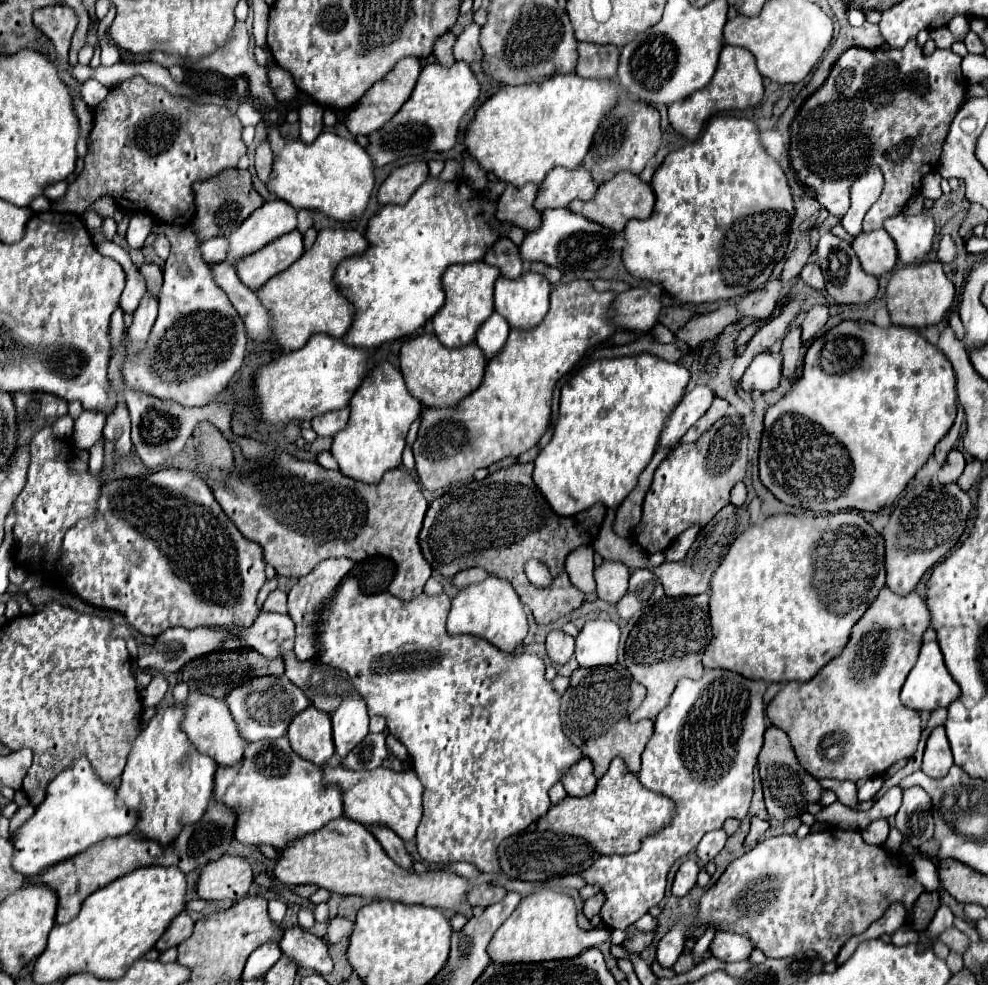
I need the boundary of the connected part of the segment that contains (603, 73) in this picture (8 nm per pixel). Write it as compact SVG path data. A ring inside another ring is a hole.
M579 42L579 60L575 72L583 78L613 78L619 66L621 50L617 46L599 46Z

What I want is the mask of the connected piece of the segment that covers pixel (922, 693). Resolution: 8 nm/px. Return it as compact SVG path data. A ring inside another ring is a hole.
M923 644L917 664L903 684L901 702L913 710L933 712L935 708L947 708L959 694L961 690L945 668L939 644Z

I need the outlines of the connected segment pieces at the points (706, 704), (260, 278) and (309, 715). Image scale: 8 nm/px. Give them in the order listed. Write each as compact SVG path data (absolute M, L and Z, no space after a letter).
M705 670L701 680L679 680L671 702L655 718L655 734L643 752L643 766L637 774L643 786L675 800L675 818L665 830L645 838L639 852L627 856L603 856L583 874L587 884L601 884L607 896L601 908L601 918L607 928L625 930L645 916L651 906L657 906L663 900L667 872L675 860L697 848L697 842L703 838L703 834L721 828L727 818L745 818L753 794L753 768L757 764L757 754L763 746L763 734L767 728L763 702L765 690L767 684L763 680L747 680L729 670Z
M293 230L273 240L271 244L251 254L249 258L239 260L237 276L247 288L257 292L269 278L277 276L279 272L287 270L295 260L299 260L301 254L303 254L303 236L297 230Z
M309 706L293 718L289 724L289 742L291 748L305 760L323 766L335 754L333 736L331 736L331 718L329 714Z

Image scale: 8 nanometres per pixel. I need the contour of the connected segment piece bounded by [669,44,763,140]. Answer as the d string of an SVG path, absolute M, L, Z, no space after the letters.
M725 44L721 50L721 56L719 56L717 72L715 72L713 80L709 82L709 86L697 90L695 94L691 94L689 98L685 98L681 102L673 102L669 106L669 122L675 132L683 134L687 139L695 140L711 116L723 111L753 108L761 100L763 100L763 78L757 70L753 54L745 48Z

